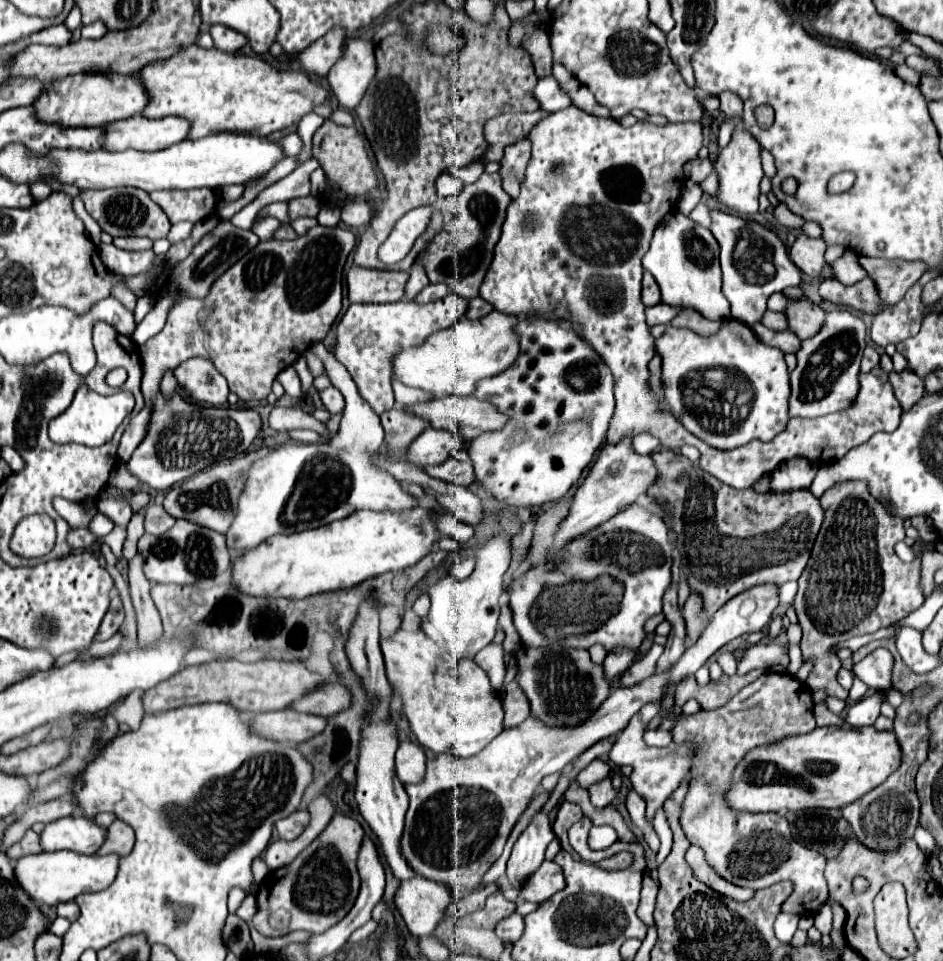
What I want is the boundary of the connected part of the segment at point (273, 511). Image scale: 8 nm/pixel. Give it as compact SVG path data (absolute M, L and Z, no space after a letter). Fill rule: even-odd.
M324 343L312 345L310 351L316 353L320 361L324 361L326 375L346 399L340 429L332 435L330 441L314 445L284 443L274 447L266 457L252 465L246 489L238 499L236 519L226 533L230 549L250 551L272 535L290 535L322 527L332 521L346 519L354 511L362 509L402 513L420 505L418 499L404 491L398 479L394 479L388 471L376 469L376 465L372 465L372 453L378 451L384 443L384 429L380 425L380 417L372 413L372 407L360 397L350 373L344 369L344 365L336 363L332 349L328 349Z

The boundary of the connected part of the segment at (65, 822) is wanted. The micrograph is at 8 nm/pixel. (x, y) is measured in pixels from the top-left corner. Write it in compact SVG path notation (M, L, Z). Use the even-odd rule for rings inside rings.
M76 815L48 823L40 833L40 847L42 851L68 849L74 853L92 855L104 843L104 837L106 829L100 829L94 821Z

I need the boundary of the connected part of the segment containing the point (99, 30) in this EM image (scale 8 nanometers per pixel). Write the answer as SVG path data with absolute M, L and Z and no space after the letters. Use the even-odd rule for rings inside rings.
M96 21L92 25L84 25L82 27L82 37L84 39L100 39L106 35L106 25L102 25L102 21Z

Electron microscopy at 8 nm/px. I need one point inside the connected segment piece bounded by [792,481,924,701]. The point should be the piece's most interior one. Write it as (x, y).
(854, 583)

